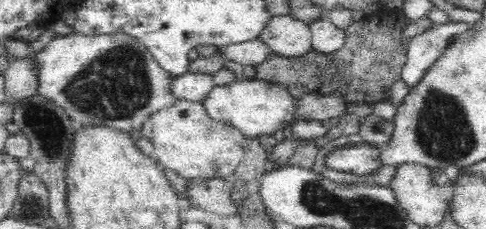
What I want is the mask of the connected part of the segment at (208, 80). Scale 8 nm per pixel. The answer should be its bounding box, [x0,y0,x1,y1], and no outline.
[171,72,214,100]

